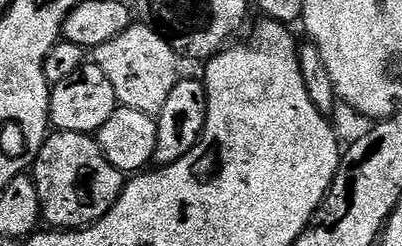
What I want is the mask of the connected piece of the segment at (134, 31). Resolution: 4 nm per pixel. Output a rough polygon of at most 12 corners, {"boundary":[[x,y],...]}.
{"boundary":[[132,22],[94,48],[119,106],[158,116],[180,56]]}

